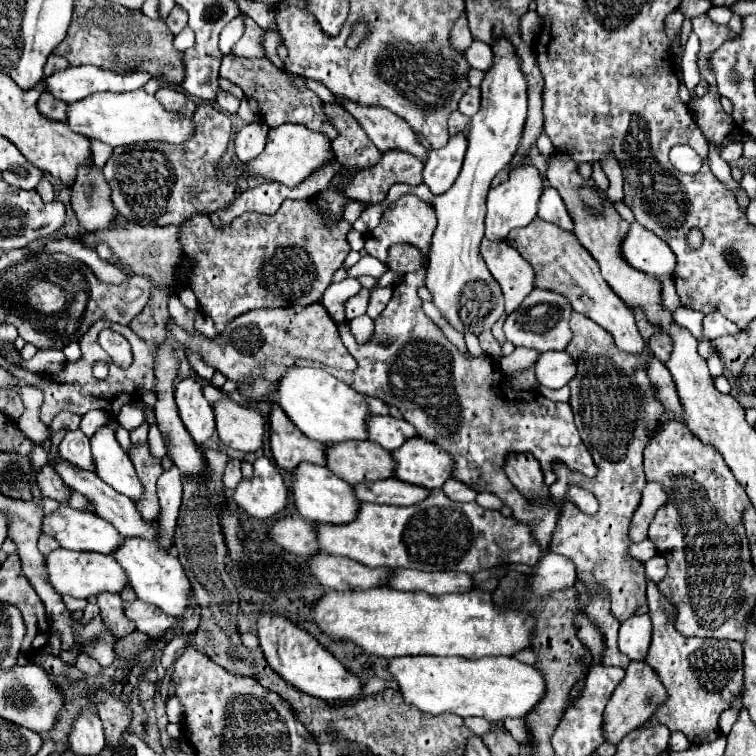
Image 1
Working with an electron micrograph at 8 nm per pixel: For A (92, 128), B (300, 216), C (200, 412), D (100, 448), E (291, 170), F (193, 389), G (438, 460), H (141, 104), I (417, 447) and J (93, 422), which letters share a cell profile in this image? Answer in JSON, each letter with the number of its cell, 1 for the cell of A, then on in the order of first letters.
{"A":1,"B":2,"C":3,"D":4,"E":5,"F":3,"G":6,"H":1,"I":6,"J":7}

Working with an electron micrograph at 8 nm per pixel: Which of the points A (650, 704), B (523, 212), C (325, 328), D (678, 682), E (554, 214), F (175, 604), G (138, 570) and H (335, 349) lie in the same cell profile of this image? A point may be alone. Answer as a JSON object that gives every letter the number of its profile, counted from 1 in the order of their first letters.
{"A":1,"B":2,"C":3,"D":4,"E":5,"F":6,"G":6,"H":3}

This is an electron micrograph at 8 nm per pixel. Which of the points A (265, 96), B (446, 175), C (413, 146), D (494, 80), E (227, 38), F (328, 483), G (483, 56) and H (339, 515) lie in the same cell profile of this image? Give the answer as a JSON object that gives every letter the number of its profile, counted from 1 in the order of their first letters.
{"A":1,"B":2,"C":3,"D":4,"E":5,"F":6,"G":7,"H":6}

